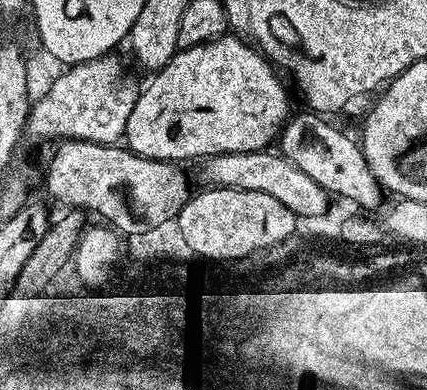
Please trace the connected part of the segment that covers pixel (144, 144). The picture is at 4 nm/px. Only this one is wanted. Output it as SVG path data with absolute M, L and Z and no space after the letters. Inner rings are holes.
M222 36L204 42L198 46L192 46L186 50L178 49L177 53L170 58L168 64L152 75L149 87L142 89L135 100L134 108L127 119L127 126L123 137L124 145L132 154L137 154L141 158L150 158L160 162L184 163L184 158L197 158L204 160L211 154L230 154L231 152L255 152L266 149L270 145L269 141L276 139L281 133L281 127L285 125L290 117L289 94L285 91L285 86L281 83L282 75L278 73L272 62L257 49L256 45L250 44L241 36Z

